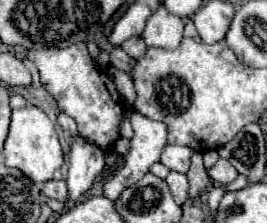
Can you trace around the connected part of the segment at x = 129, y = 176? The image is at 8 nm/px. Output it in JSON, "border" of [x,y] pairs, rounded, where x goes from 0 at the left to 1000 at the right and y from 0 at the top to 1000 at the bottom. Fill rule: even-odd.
{"border":[[[494,502],[487,547],[502,574],[487,682],[464,700],[464,735],[390,807],[390,879],[412,897],[434,897],[464,843],[509,825],[599,717],[622,655],[629,583],[614,547],[562,538],[524,502]]]}

